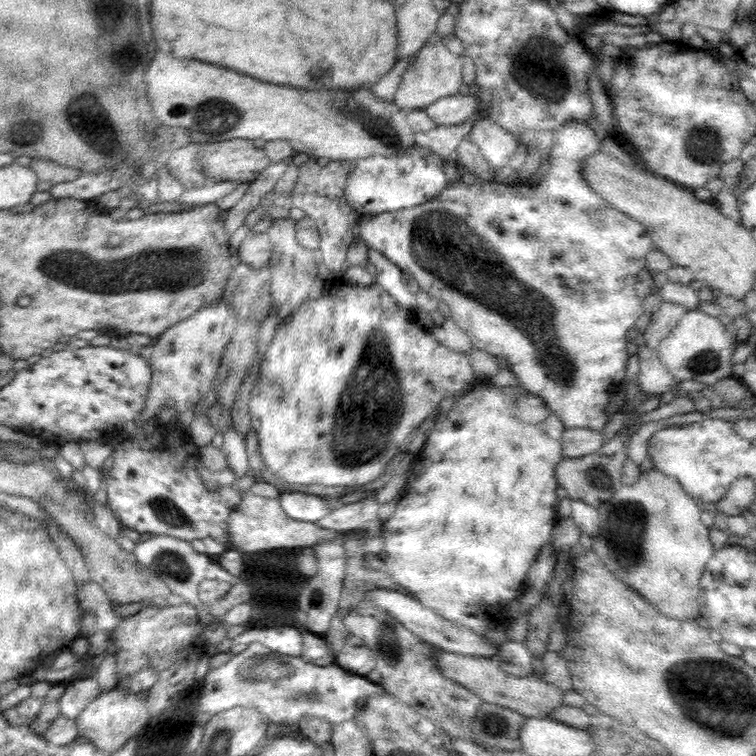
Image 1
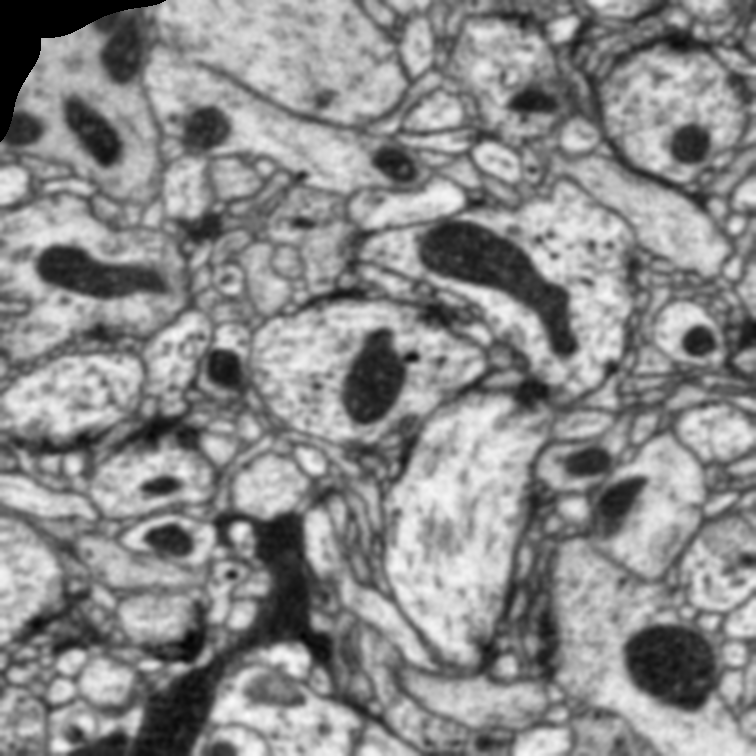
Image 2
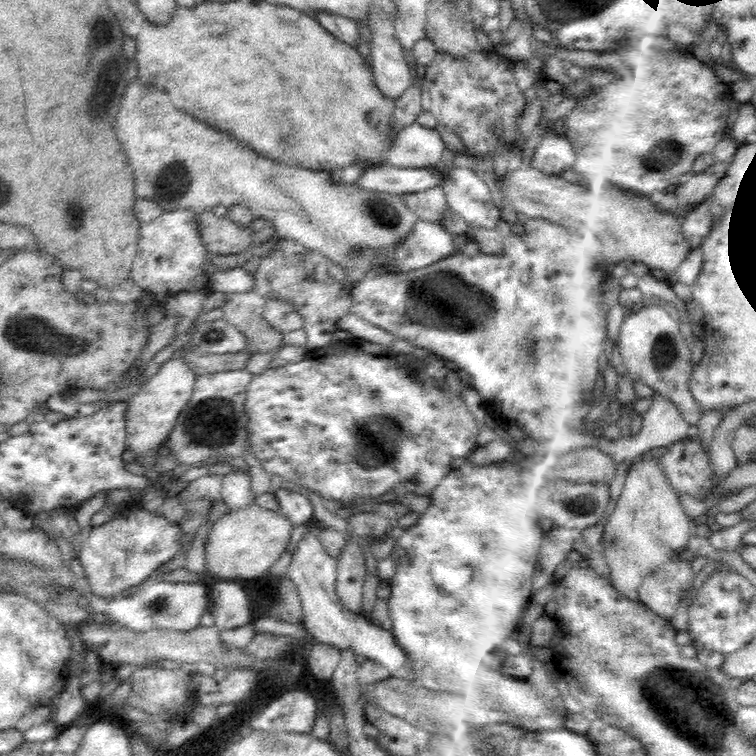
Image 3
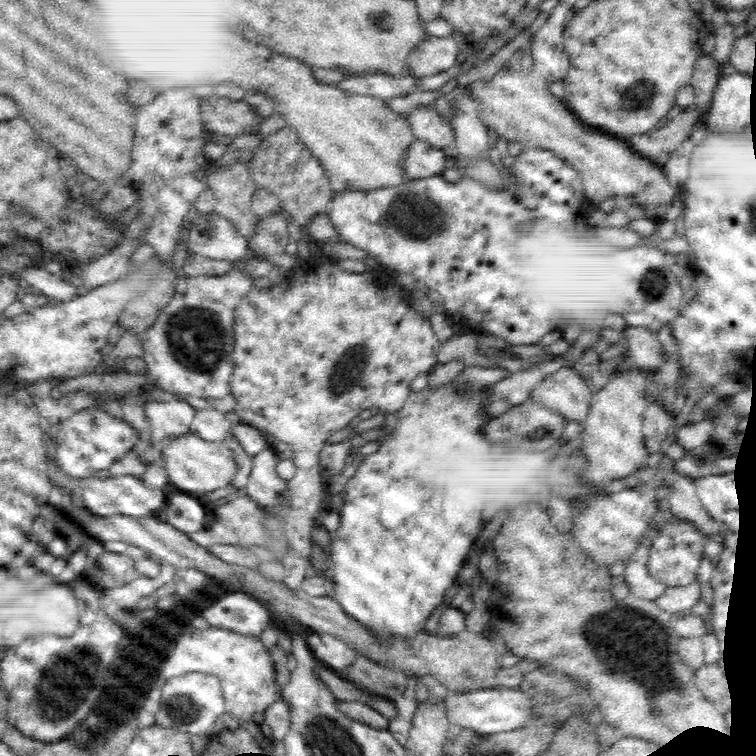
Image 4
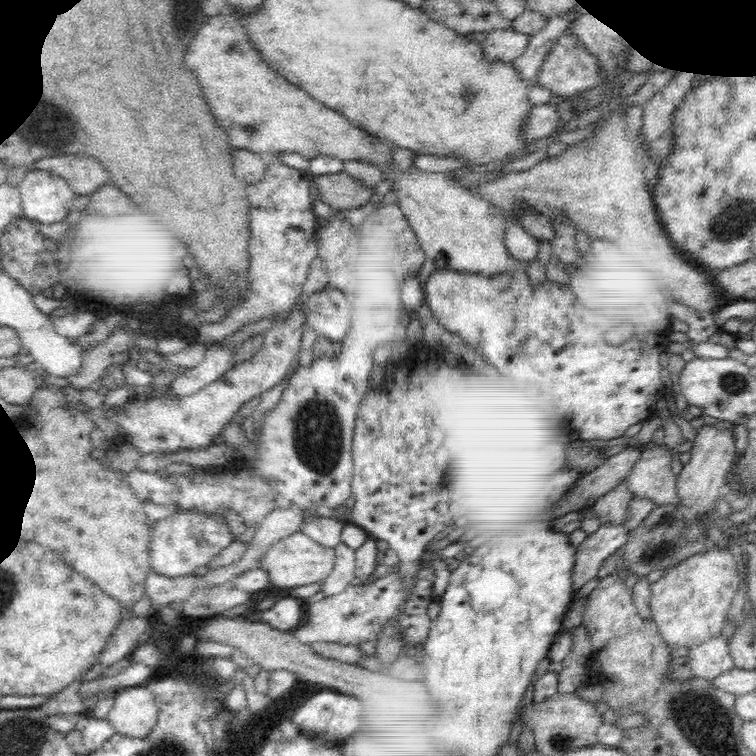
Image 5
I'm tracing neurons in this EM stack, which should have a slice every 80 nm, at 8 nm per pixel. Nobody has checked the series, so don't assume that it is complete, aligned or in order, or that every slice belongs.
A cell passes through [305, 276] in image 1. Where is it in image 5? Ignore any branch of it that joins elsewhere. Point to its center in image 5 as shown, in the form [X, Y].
[339, 244]

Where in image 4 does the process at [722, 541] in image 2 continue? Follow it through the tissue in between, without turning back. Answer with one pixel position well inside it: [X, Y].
[674, 559]

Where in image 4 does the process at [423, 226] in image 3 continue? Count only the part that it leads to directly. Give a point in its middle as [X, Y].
[421, 161]

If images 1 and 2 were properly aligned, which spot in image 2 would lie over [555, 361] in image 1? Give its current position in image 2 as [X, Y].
[564, 347]

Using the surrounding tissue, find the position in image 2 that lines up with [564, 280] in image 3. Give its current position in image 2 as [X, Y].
[591, 249]

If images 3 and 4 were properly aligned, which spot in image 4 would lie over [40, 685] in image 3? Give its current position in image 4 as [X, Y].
[0, 549]

